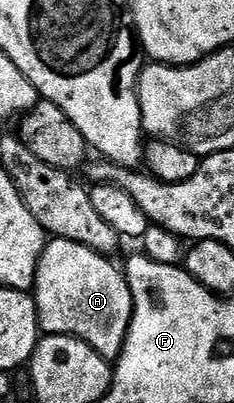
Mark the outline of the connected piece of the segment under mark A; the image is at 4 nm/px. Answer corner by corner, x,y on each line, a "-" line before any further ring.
50,239
46,243
43,254
39,258
39,266
37,267
37,277
31,289
33,301
37,304
37,320
41,324
42,333
50,336
74,336
83,342
87,342
96,352
98,352
104,360
110,362
116,361
121,355
126,338
129,337
129,327
131,326
131,318
133,317
133,299
131,298
131,290
129,282
125,279
125,273
120,267
113,265
114,261
107,256
100,256
95,250
91,250
87,246
83,246
79,242
71,242
70,240

